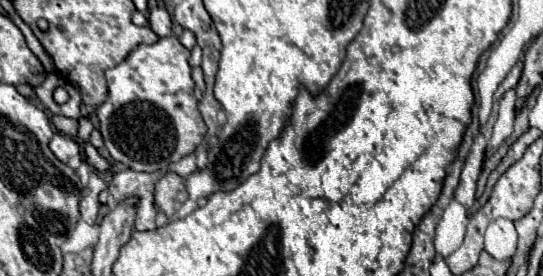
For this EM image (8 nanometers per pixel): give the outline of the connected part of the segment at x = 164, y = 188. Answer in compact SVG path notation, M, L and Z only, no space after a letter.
M166 172L158 180L154 196L156 196L156 206L162 208L172 218L174 210L178 210L184 204L184 200L188 198L184 178L180 178L176 172Z

